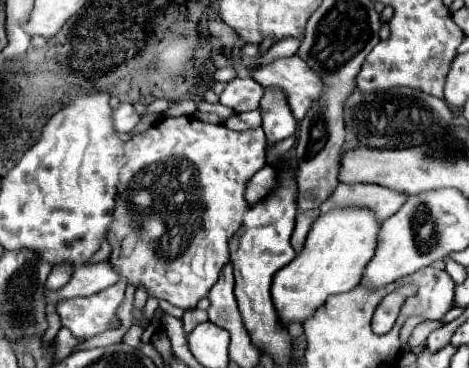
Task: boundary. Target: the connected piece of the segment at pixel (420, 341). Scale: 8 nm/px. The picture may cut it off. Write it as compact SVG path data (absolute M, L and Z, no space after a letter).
M423 321L423 323L419 323L419 325L413 329L411 337L409 337L409 347L411 347L411 349L425 347L425 341L427 341L429 333L435 331L435 329L439 329L441 325L445 325L445 323L441 323L441 321Z

